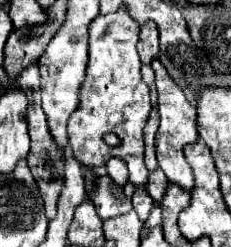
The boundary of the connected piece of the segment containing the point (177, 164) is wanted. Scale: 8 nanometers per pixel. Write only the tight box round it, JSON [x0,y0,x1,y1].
[151,59,199,191]

